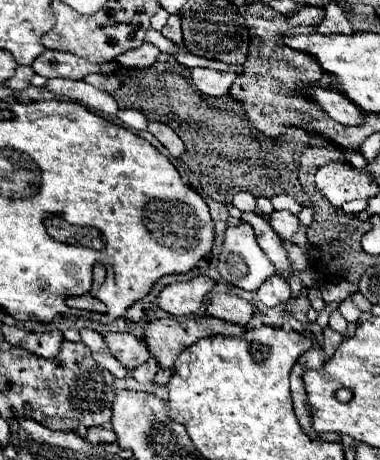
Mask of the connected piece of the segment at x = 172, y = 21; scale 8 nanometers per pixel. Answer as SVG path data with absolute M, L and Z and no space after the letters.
M168 16L166 26L162 28L162 34L172 40L174 44L182 44L182 28L180 28L180 16Z

